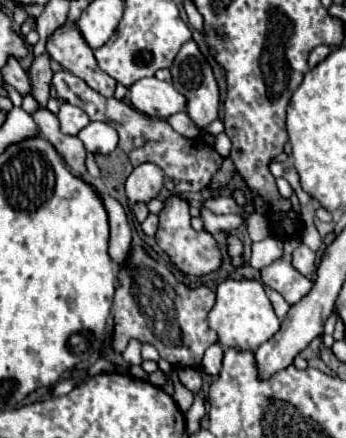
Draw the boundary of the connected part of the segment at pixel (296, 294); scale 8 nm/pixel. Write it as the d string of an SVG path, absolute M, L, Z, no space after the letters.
M300 233L294 235L294 239L286 239L282 257L272 261L268 267L264 267L260 271L262 273L262 283L266 287L278 291L290 305L300 301L312 289L312 281L306 279L300 271L294 271L294 267L290 263L290 255L300 243L302 243Z

